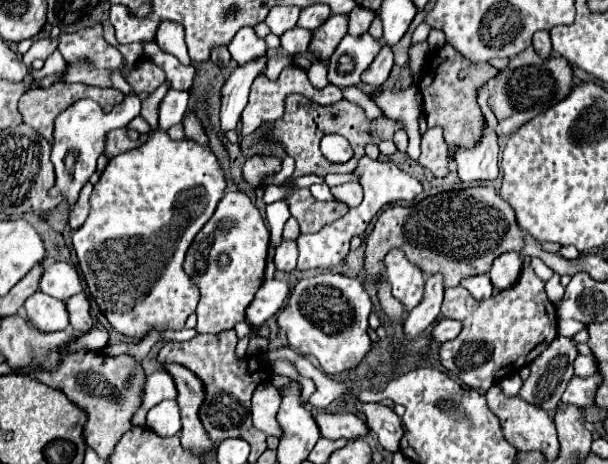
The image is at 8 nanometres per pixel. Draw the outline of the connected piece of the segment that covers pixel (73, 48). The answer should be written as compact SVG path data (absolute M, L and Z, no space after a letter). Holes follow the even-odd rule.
M94 25L90 29L82 29L82 31L76 31L76 33L64 33L64 35L60 35L58 51L66 59L68 67L62 73L58 73L58 75L44 77L40 81L40 85L44 85L44 87L52 85L58 79L62 79L62 81L80 81L80 83L98 85L98 87L110 87L110 79L108 79L110 69L122 69L122 55L120 55L120 51L116 47L112 47L112 45L108 45L104 41L104 37L102 37L102 25ZM86 59L90 59L94 63L94 69L86 67Z

